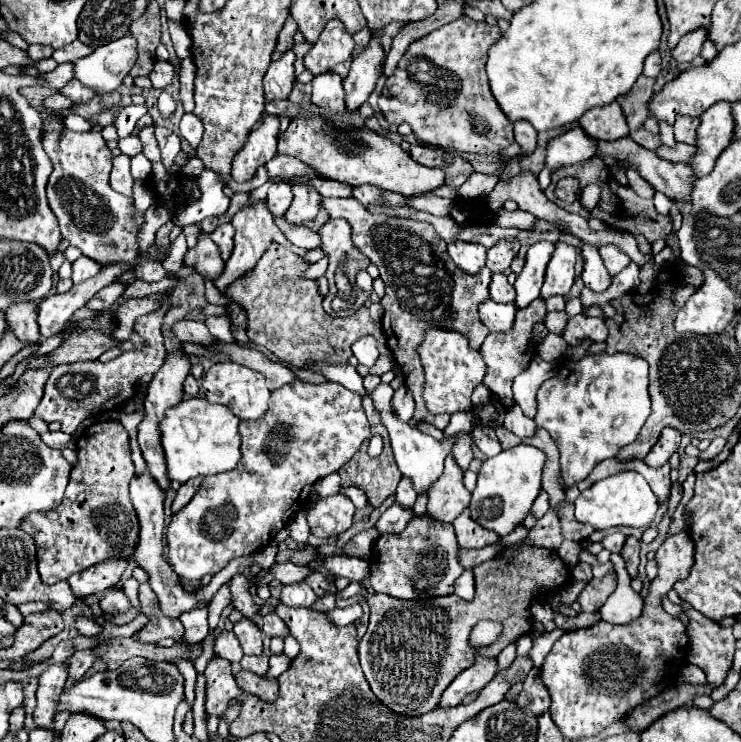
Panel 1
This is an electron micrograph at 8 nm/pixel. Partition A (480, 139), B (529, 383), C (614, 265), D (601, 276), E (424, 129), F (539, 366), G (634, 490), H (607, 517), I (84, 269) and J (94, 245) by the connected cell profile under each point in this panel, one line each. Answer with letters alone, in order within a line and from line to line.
A E
B F
C
D
G H
I
J

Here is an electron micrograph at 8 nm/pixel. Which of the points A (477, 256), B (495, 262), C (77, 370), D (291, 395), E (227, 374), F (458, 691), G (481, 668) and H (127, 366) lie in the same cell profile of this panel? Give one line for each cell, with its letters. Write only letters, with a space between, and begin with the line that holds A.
A
B
C H
D
E
F G

